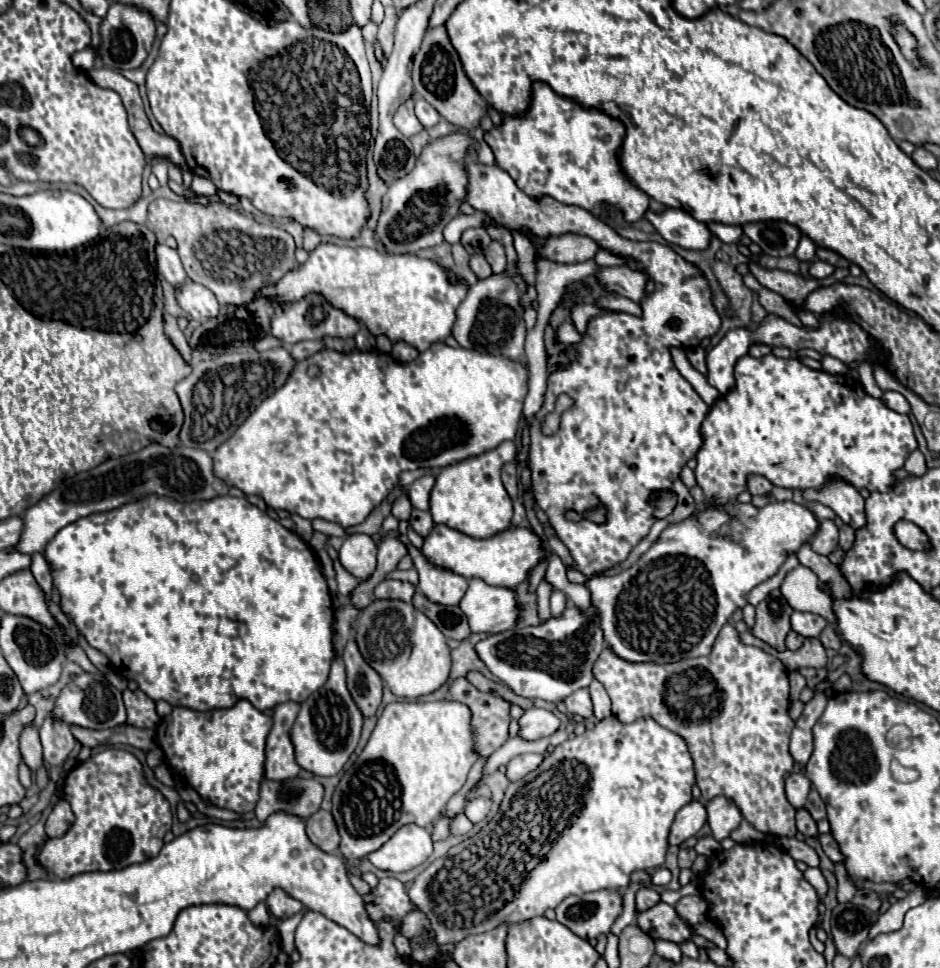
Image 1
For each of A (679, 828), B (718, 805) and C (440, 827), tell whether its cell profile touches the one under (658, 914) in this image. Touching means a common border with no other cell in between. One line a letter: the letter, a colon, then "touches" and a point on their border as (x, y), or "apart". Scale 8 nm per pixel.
A: apart
B: apart
C: apart

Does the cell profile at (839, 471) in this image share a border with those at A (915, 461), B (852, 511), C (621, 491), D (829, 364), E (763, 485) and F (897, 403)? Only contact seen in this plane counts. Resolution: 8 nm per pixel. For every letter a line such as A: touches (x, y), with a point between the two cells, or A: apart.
A: touches (907, 458)
B: touches (833, 480)
C: touches (700, 432)
D: touches (834, 373)
E: touches (759, 475)
F: touches (893, 409)

